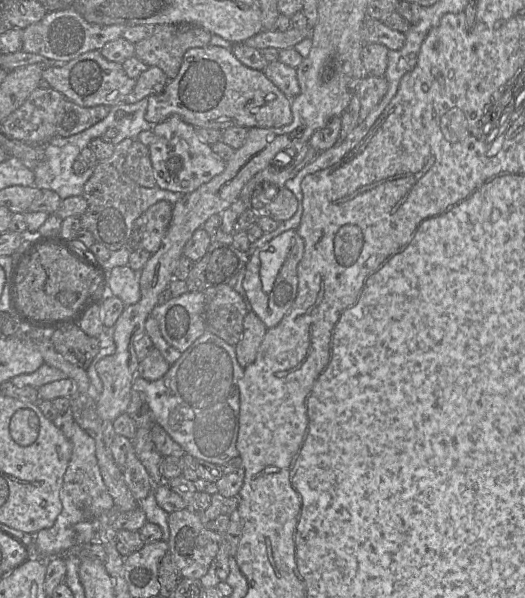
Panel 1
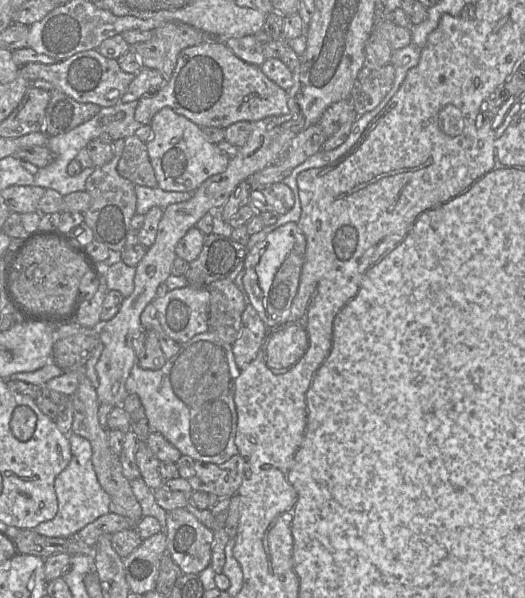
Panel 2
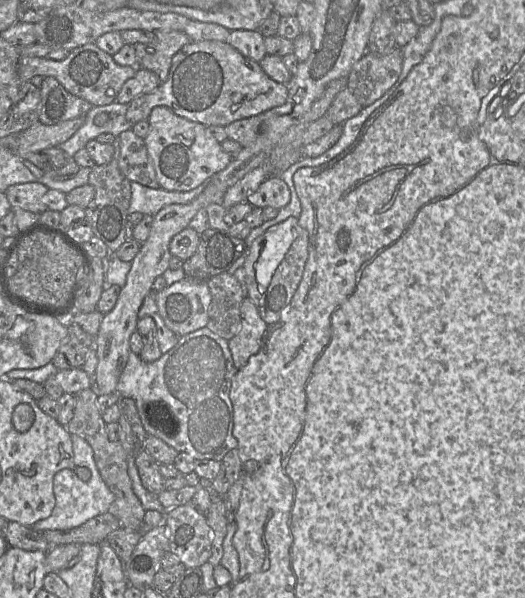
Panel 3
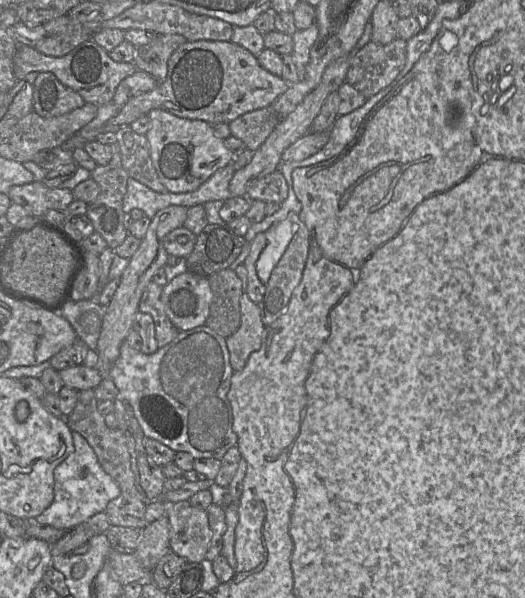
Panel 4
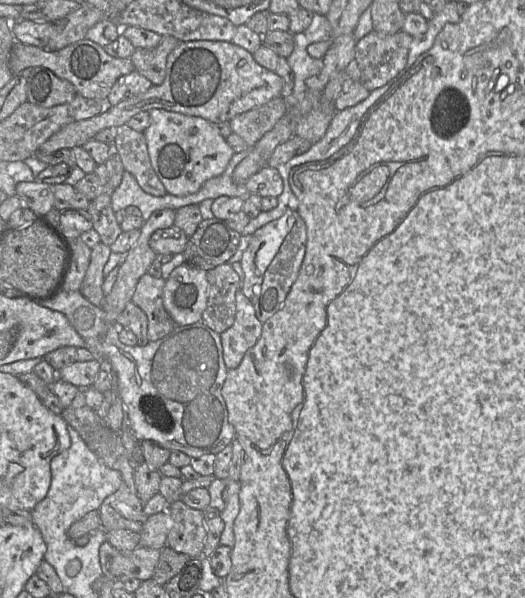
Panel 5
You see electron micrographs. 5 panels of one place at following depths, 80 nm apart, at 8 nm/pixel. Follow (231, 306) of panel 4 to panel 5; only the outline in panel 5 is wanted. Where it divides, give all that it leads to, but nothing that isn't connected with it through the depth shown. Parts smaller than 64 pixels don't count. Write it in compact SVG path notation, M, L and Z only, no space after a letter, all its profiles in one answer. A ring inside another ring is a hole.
M229 263L208 270L206 276L208 300L202 314L202 322L221 334L235 321L236 292L241 290L240 278Z

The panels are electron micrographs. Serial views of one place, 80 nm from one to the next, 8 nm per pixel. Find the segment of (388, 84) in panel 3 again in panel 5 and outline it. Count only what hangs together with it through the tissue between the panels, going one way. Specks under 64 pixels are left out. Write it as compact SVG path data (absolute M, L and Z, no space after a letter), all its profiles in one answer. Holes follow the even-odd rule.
M371 31L357 41L354 57L345 69L346 76L360 83L369 92L385 86L404 70L413 37L404 31L394 34L381 34Z

